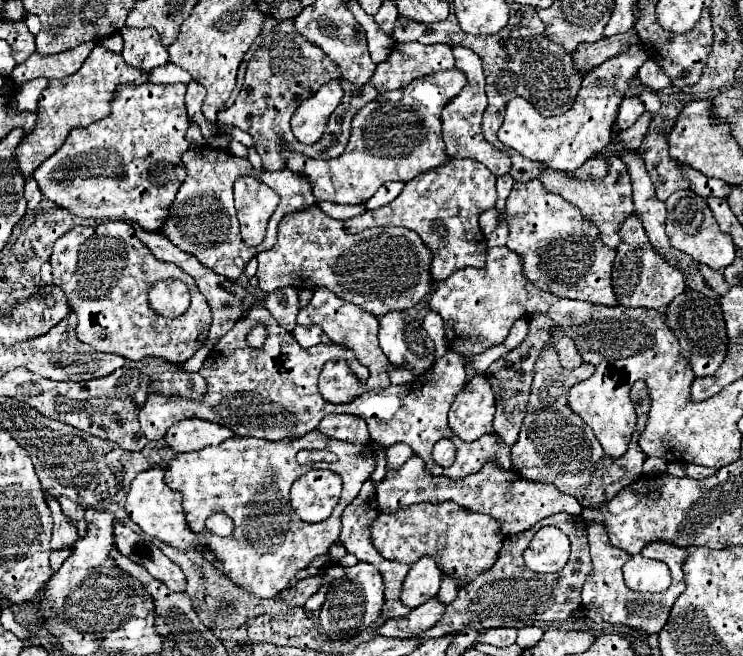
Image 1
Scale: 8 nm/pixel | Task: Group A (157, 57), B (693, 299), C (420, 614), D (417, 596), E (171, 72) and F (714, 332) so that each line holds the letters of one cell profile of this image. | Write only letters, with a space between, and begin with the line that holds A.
A
B F
C
D
E

